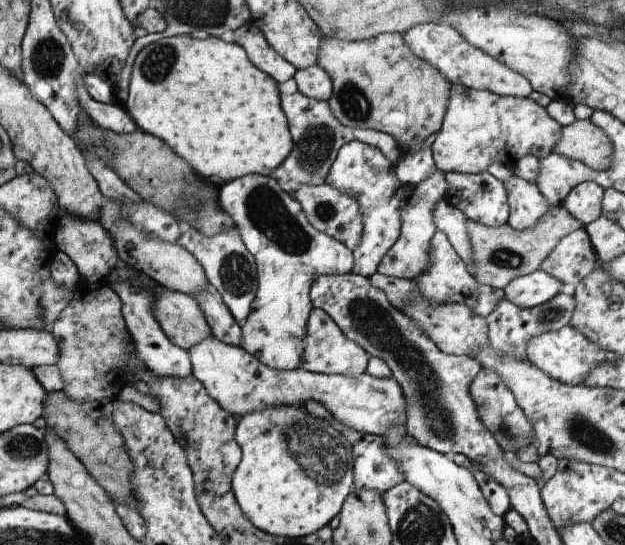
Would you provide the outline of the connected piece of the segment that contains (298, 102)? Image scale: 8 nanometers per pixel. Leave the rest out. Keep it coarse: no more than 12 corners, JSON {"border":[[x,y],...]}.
{"border":[[282,95],[294,151],[271,176],[283,191],[325,184],[342,145],[380,148],[392,135],[345,127],[326,100]]}

